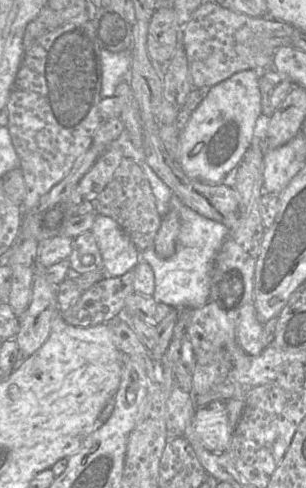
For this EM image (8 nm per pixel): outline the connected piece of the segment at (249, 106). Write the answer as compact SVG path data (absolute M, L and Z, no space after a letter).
M244 70L213 86L190 118L179 136L178 164L186 176L202 182L222 184L225 175L236 169L249 149L253 136L259 129L261 93L259 78L262 70Z

